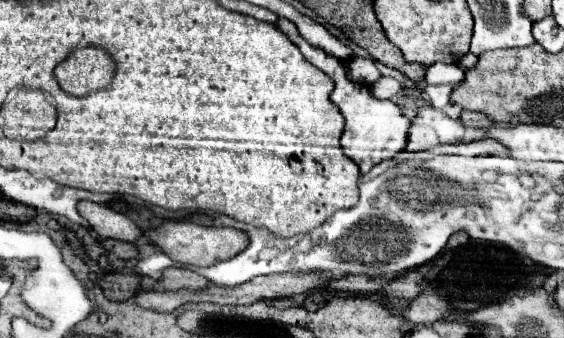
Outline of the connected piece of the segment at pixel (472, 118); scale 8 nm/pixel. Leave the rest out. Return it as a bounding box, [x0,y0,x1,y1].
[460,112,492,128]

